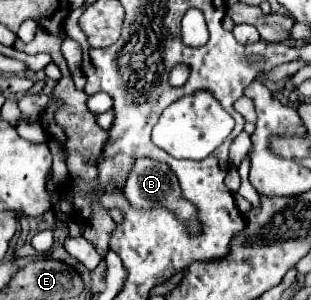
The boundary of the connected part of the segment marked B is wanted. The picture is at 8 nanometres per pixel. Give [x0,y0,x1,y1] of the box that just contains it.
[125,159,199,233]

